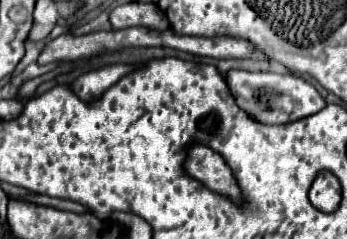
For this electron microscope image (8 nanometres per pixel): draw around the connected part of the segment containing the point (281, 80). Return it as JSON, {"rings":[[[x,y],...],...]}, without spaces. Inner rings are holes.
{"rings":[[[229,70],[227,86],[231,94],[235,96],[237,106],[247,112],[257,122],[269,122],[269,124],[283,124],[301,120],[309,114],[315,114],[323,110],[327,104],[321,94],[303,78],[295,78],[291,74],[271,74],[271,72],[247,72],[247,70]]]}

